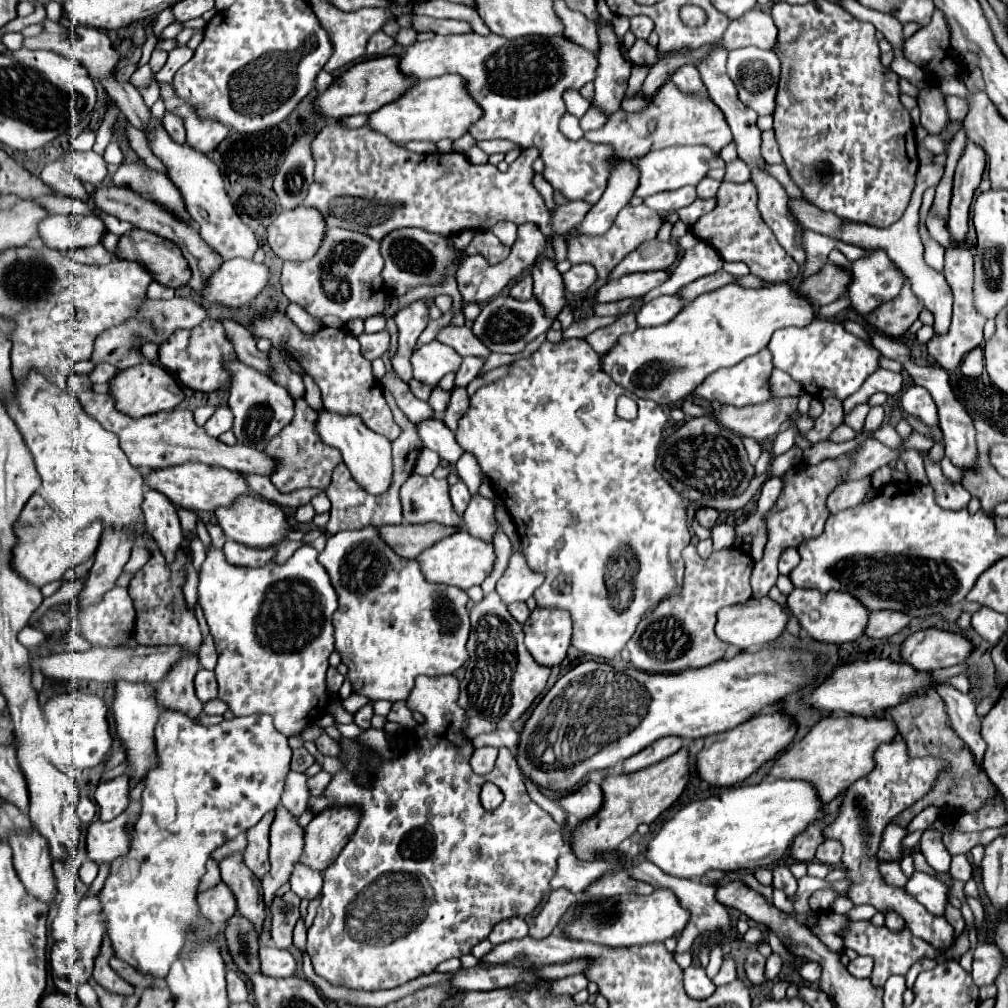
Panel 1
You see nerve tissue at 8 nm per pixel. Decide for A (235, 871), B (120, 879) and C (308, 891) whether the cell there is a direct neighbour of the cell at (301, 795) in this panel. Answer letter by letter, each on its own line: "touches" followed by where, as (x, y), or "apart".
A: apart
B: touches (283, 787)
C: apart

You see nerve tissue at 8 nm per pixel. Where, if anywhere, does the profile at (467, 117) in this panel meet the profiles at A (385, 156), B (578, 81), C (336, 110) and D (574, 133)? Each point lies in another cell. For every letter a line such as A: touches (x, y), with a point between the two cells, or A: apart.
A: touches (385, 135)
B: touches (466, 90)
C: touches (393, 100)
D: apart

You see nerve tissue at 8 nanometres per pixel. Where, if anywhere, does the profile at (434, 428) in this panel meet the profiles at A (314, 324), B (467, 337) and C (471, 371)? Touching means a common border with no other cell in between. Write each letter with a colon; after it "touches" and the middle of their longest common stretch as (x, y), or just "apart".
A: apart
B: apart
C: apart

